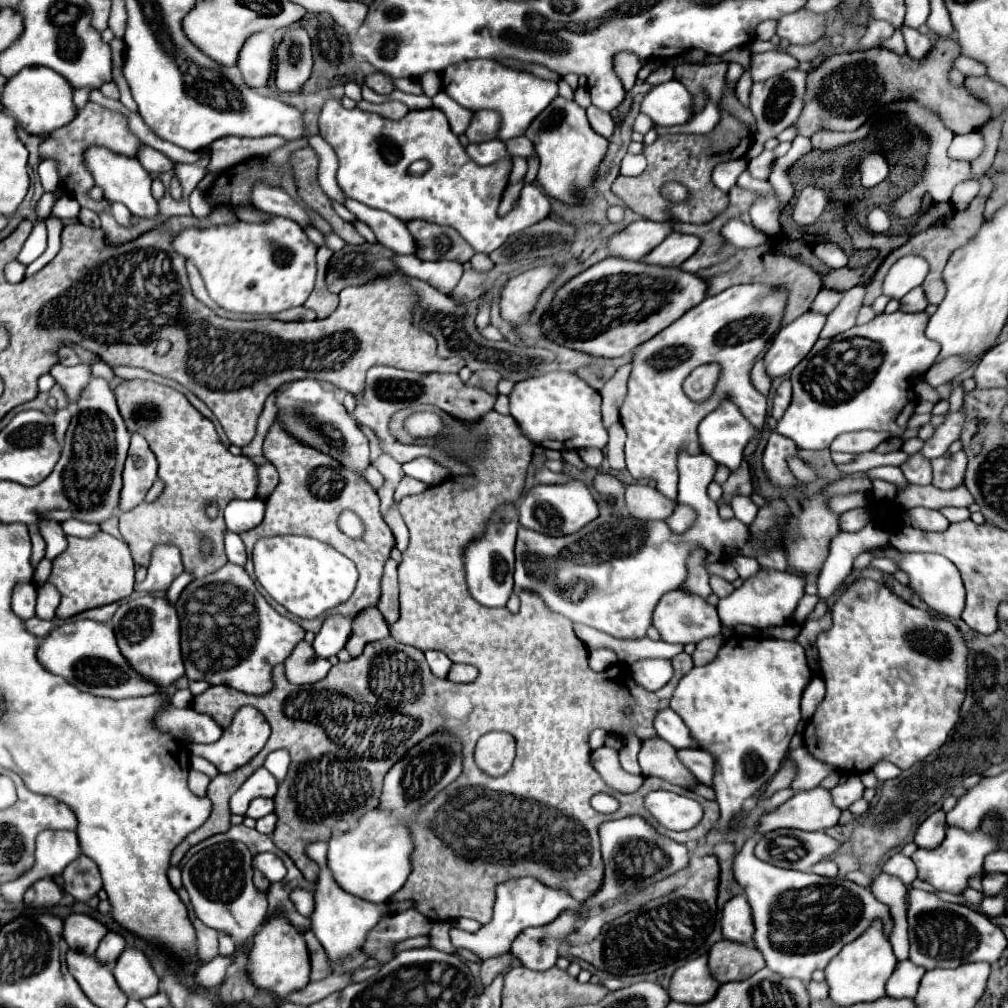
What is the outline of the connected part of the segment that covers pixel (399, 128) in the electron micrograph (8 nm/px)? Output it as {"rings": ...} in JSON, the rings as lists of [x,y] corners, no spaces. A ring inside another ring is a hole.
{"rings":[[[330,99],[322,107],[318,125],[324,141],[338,155],[338,185],[350,199],[388,211],[398,219],[422,219],[438,225],[450,225],[478,253],[490,255],[510,235],[540,223],[550,215],[550,197],[544,195],[536,183],[522,189],[520,201],[512,211],[498,215],[498,205],[508,185],[512,161],[504,157],[492,165],[474,163],[458,137],[450,131],[448,119],[440,109],[430,107],[422,111],[408,111],[406,117],[394,121],[358,107],[344,109],[340,101]],[[416,159],[430,161],[430,169],[418,177],[408,175],[406,171]]]}

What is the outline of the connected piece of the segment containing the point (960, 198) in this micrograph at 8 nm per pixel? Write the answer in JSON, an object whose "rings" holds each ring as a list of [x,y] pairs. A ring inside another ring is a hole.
{"rings":[[[962,181],[962,183],[958,183],[954,187],[954,193],[952,193],[952,203],[954,205],[968,205],[974,199],[974,195],[978,193],[978,189],[980,189],[978,181]]]}

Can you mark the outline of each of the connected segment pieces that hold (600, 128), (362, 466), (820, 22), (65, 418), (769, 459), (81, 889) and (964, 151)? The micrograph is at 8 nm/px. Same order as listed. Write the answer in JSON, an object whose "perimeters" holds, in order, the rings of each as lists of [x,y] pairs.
{"perimeters":[[[[590,105],[590,107],[586,109],[586,113],[588,113],[588,121],[590,121],[590,125],[592,125],[592,129],[594,129],[596,133],[600,133],[602,137],[610,137],[610,135],[612,135],[616,123],[612,121],[610,113],[606,113],[606,111],[602,111],[602,109],[596,109],[594,105]]],[[[302,379],[302,381],[288,383],[282,389],[278,393],[276,405],[278,405],[278,421],[282,429],[286,429],[292,437],[296,437],[302,445],[308,445],[312,449],[318,449],[334,457],[346,469],[364,477],[370,465],[368,439],[360,431],[360,427],[354,423],[354,419],[348,415],[346,407],[338,401],[334,391],[324,389],[322,383],[316,379]]],[[[804,9],[784,15],[778,21],[776,35],[780,39],[786,39],[792,45],[806,45],[814,43],[824,35],[824,15],[814,15]]],[[[58,409],[58,413],[54,415],[52,425],[54,425],[54,435],[62,443],[64,441],[64,433],[66,433],[66,429],[70,425],[70,411],[68,409]]],[[[772,431],[768,445],[764,449],[764,457],[762,457],[768,477],[774,481],[784,481],[790,475],[790,469],[786,465],[786,457],[794,455],[794,453],[796,453],[794,441]]],[[[80,855],[64,869],[64,889],[80,903],[88,901],[102,889],[100,871],[92,859]]],[[[972,131],[968,135],[956,135],[950,149],[948,149],[948,155],[952,159],[966,159],[966,161],[974,161],[984,149],[984,141],[982,141],[982,135],[978,131]]]]}

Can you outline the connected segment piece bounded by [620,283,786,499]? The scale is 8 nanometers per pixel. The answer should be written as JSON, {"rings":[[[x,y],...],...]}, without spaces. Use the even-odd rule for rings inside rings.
{"rings":[[[734,285],[714,297],[706,297],[702,303],[692,307],[684,313],[682,319],[676,319],[672,325],[668,325],[664,331],[648,339],[646,343],[638,345],[632,355],[632,373],[628,379],[628,395],[620,409],[620,421],[626,427],[628,439],[626,439],[626,465],[634,479],[654,479],[658,485],[658,491],[670,499],[676,499],[676,487],[678,487],[678,453],[686,451],[690,455],[698,455],[698,423],[714,411],[724,397],[732,397],[738,405],[740,413],[750,421],[750,425],[760,433],[764,419],[766,419],[766,397],[760,395],[752,383],[750,383],[750,369],[754,365],[754,357],[764,347],[764,319],[766,319],[766,341],[768,337],[780,327],[782,311],[786,303],[786,293],[782,289],[772,289],[768,285]],[[706,363],[718,363],[720,365],[720,379],[710,399],[698,403],[690,401],[686,397],[682,383],[684,379],[700,365]]]}

